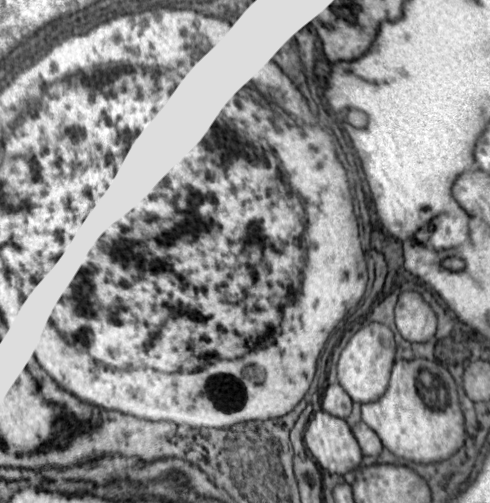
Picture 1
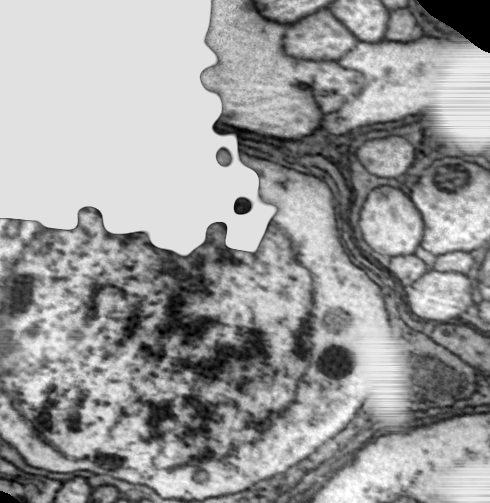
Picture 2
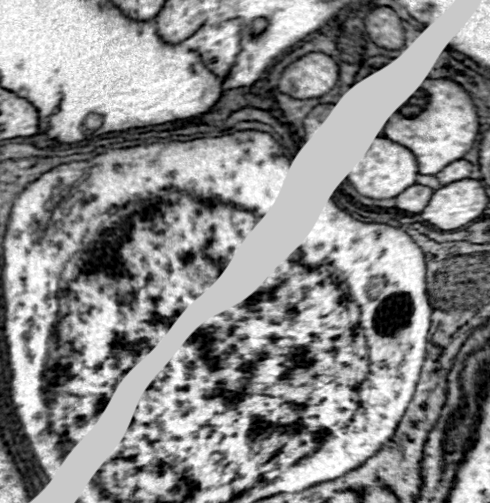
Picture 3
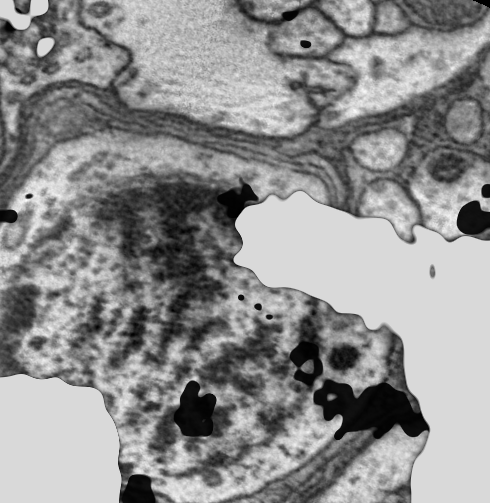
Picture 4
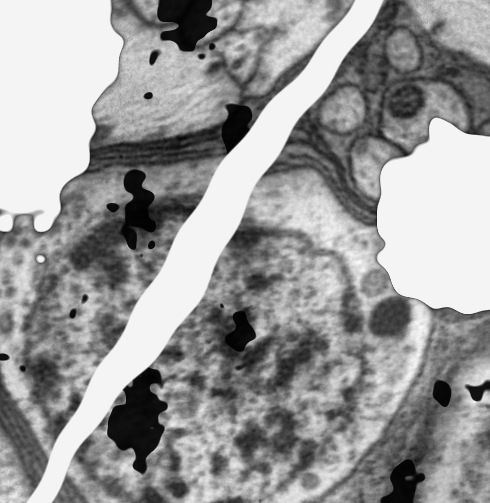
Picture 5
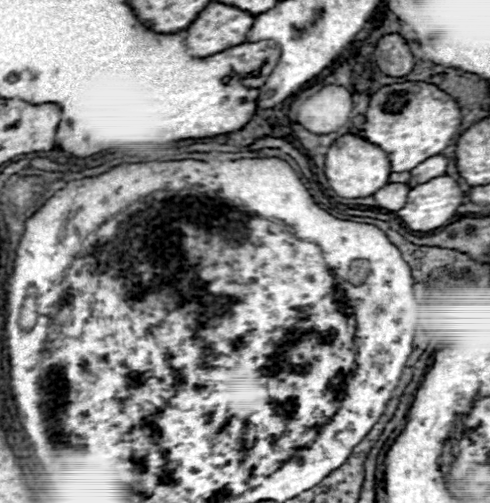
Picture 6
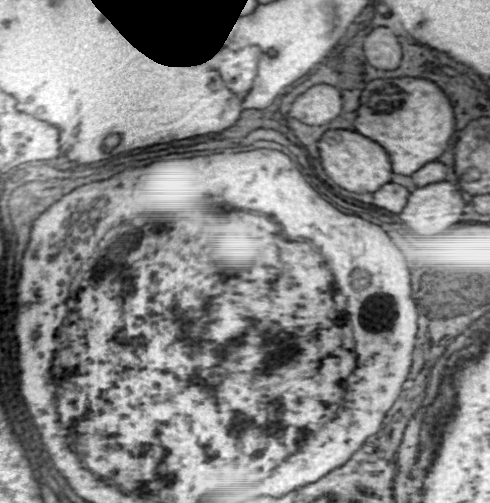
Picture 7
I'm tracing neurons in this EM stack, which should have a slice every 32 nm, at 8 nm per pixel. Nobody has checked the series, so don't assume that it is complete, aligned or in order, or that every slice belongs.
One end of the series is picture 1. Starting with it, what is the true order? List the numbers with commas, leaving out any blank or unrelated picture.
1, 3, 7, 5, 2, 4, 6

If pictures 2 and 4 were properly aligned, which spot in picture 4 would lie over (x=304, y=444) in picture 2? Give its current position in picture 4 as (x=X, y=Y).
(x=315, y=440)

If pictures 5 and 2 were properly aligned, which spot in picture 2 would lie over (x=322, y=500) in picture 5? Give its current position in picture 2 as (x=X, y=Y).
(x=203, y=498)

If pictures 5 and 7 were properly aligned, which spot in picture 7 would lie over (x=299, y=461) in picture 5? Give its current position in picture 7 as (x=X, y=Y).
(x=293, y=447)

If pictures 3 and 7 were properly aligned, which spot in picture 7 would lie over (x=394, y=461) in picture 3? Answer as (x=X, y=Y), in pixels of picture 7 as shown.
(x=377, y=451)

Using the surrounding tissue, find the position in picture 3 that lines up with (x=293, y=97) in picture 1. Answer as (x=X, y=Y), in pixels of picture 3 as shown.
(x=64, y=172)

